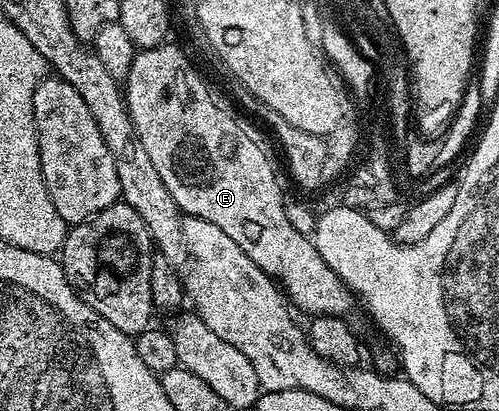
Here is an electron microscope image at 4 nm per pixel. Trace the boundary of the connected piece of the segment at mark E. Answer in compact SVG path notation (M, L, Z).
M173 41L158 47L148 47L135 54L132 65L124 80L126 112L136 125L136 137L148 152L152 165L156 165L172 201L176 201L183 216L200 217L212 221L264 269L275 283L279 284L287 300L295 308L307 311L307 316L339 315L349 316L356 304L356 296L350 286L320 257L317 242L310 235L302 235L296 225L292 225L290 211L282 200L282 187L278 175L266 156L266 151L210 96L206 88L207 80L192 70L190 56Z

